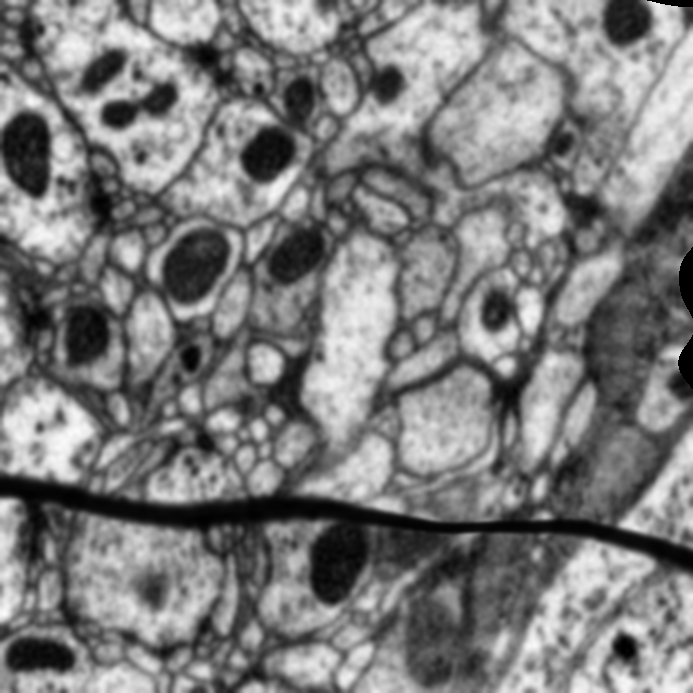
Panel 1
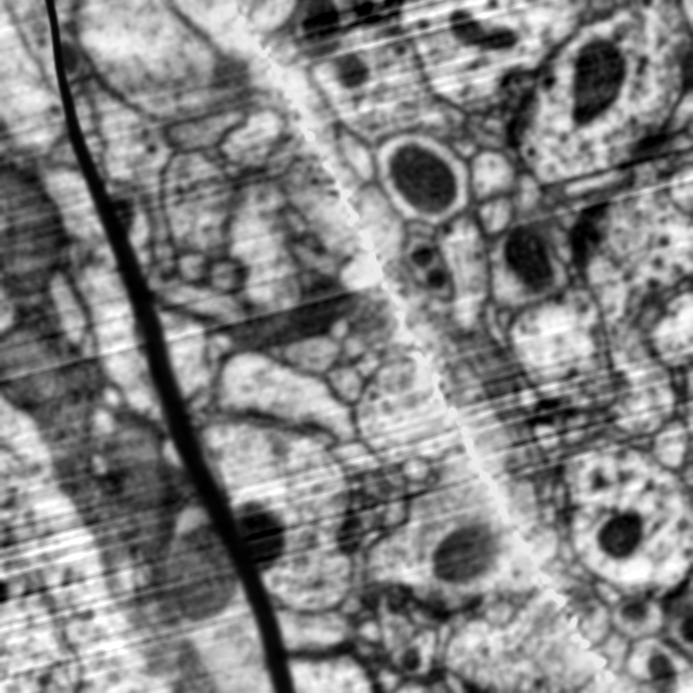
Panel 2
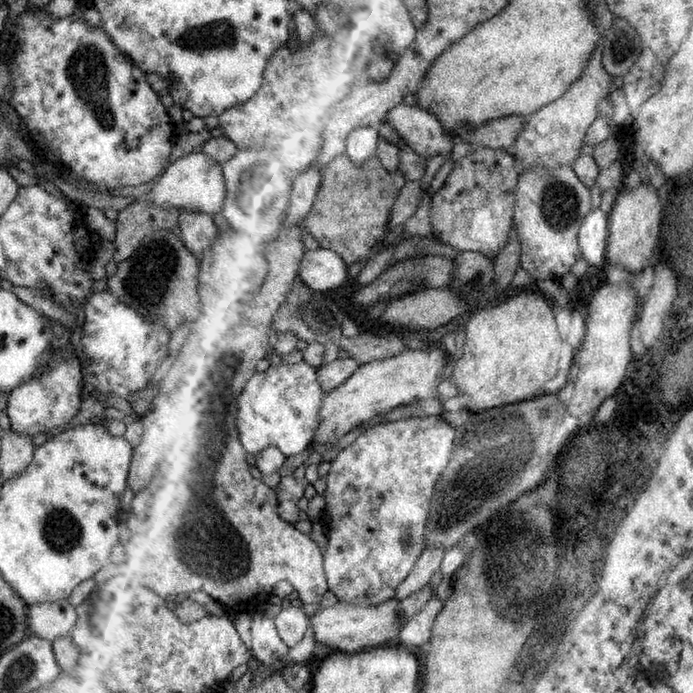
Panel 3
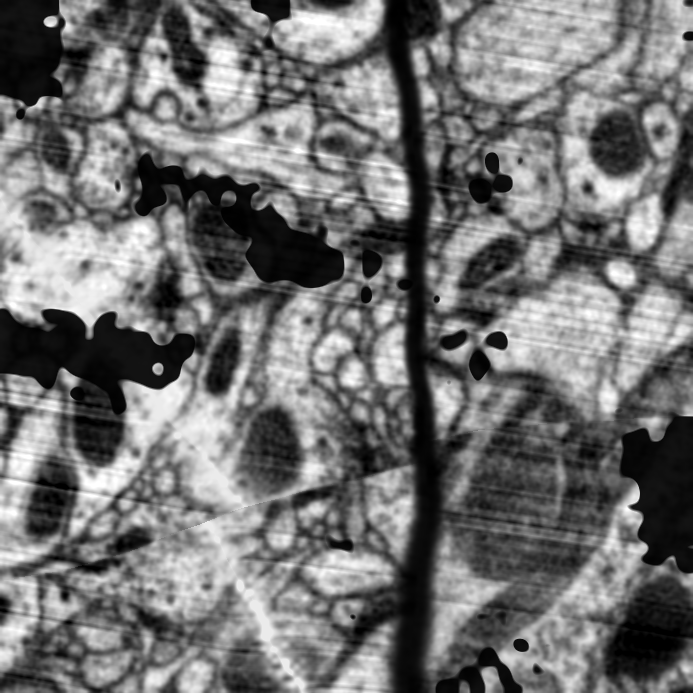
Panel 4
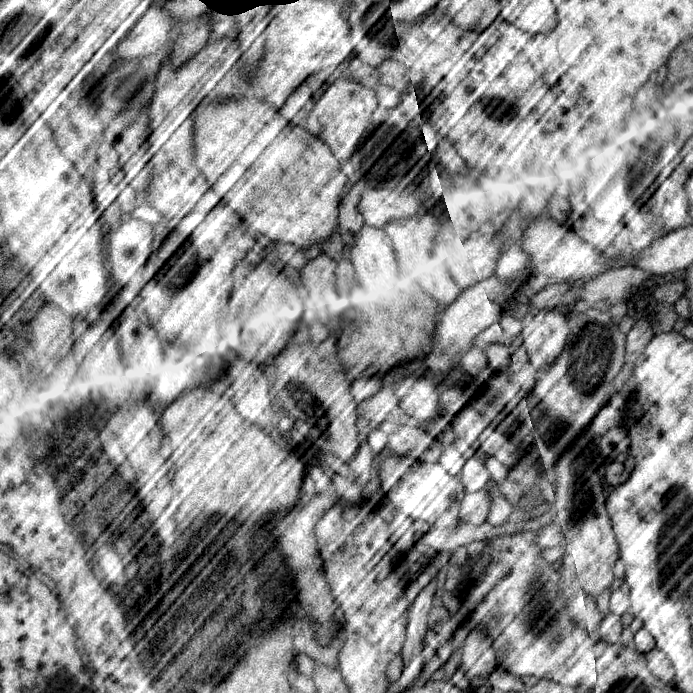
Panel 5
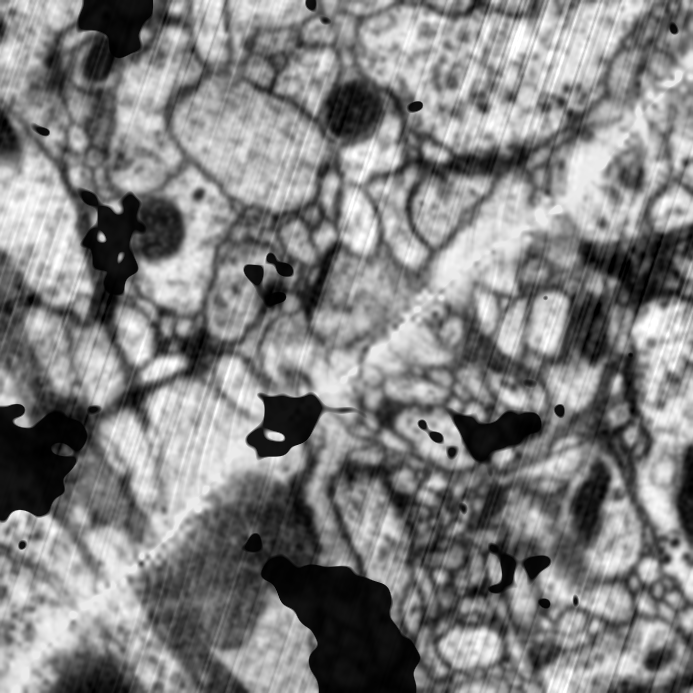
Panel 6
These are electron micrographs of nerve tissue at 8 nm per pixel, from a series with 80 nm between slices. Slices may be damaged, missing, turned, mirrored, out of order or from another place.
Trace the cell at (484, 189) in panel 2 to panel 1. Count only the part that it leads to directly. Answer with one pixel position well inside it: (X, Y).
(127, 250)

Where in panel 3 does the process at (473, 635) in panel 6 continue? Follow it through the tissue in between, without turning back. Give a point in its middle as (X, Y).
(345, 627)

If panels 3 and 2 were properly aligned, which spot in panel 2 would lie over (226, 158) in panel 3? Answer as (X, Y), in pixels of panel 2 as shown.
(459, 158)

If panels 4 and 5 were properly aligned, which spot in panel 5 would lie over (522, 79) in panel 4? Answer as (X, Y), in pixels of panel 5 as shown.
(269, 209)

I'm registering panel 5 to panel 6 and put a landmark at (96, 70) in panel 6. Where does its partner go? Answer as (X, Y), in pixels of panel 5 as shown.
(133, 89)

